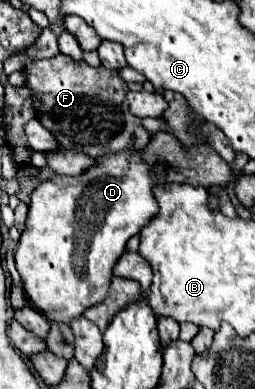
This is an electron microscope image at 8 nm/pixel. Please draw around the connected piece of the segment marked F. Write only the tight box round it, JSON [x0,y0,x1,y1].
[25,54,151,158]

